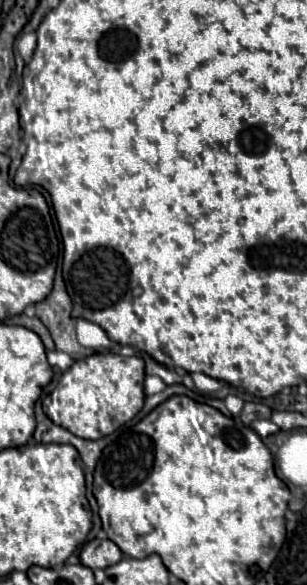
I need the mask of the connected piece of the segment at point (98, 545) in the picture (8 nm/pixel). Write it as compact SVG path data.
M93 539L93 541L85 543L79 553L81 563L91 569L105 569L105 567L121 561L121 557L123 557L121 549L109 539Z

